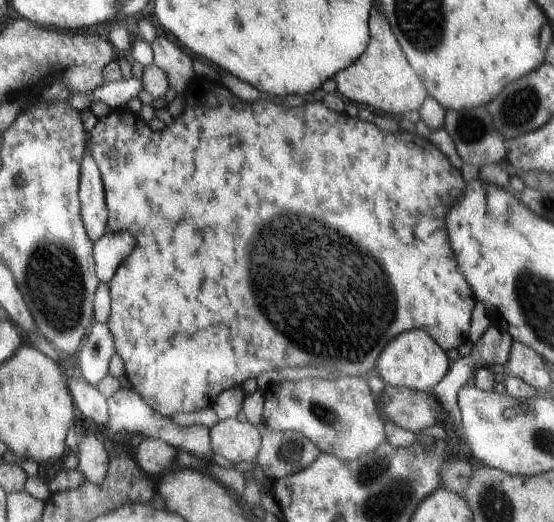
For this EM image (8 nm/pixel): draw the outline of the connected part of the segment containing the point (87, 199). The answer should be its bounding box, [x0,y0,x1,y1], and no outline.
[82,149,110,242]

